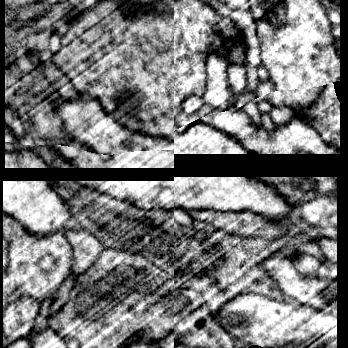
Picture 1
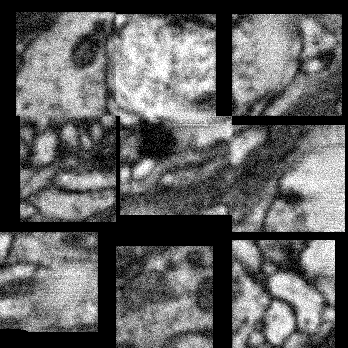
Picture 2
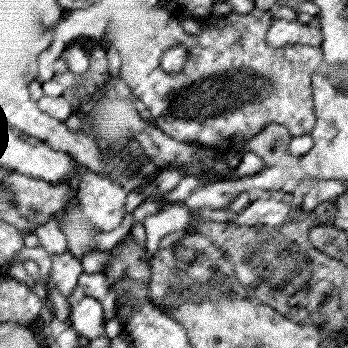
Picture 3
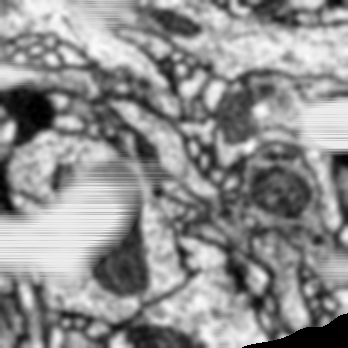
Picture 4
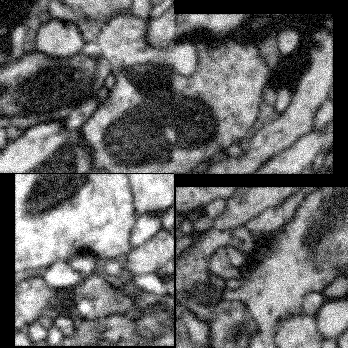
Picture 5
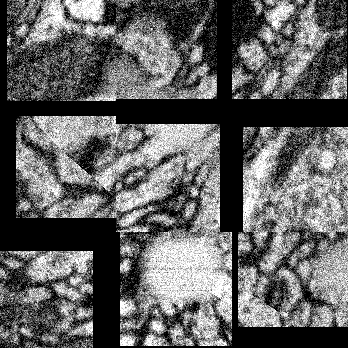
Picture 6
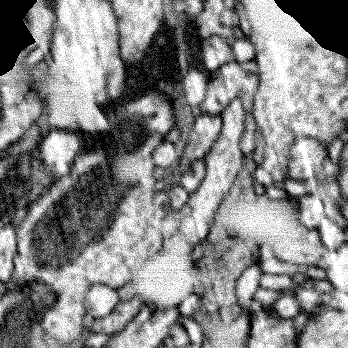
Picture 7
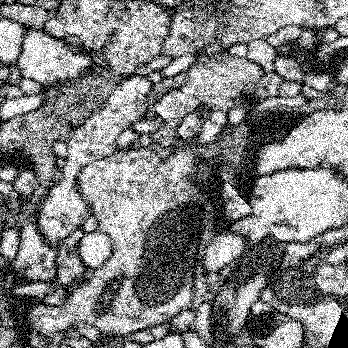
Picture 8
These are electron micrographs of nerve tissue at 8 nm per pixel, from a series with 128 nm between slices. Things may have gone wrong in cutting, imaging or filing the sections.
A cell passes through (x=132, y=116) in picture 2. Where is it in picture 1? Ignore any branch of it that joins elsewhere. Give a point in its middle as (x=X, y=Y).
(x=297, y=149)

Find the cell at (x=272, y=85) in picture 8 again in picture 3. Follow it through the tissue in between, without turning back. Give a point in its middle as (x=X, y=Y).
(x=57, y=108)

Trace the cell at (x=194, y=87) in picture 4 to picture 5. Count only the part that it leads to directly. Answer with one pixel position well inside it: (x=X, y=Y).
(x=270, y=221)

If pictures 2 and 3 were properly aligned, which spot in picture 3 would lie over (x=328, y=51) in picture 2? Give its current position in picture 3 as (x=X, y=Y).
(x=77, y=44)

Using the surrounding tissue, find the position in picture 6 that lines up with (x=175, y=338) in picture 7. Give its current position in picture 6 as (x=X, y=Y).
(x=50, y=295)

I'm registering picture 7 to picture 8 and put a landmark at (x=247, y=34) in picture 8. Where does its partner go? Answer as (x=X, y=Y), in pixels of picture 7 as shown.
(x=264, y=60)

